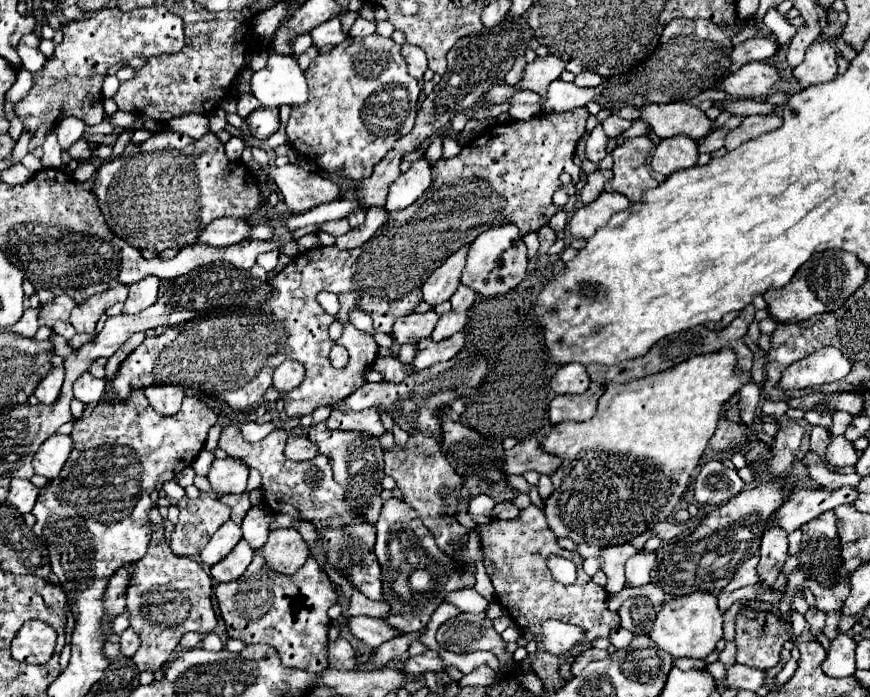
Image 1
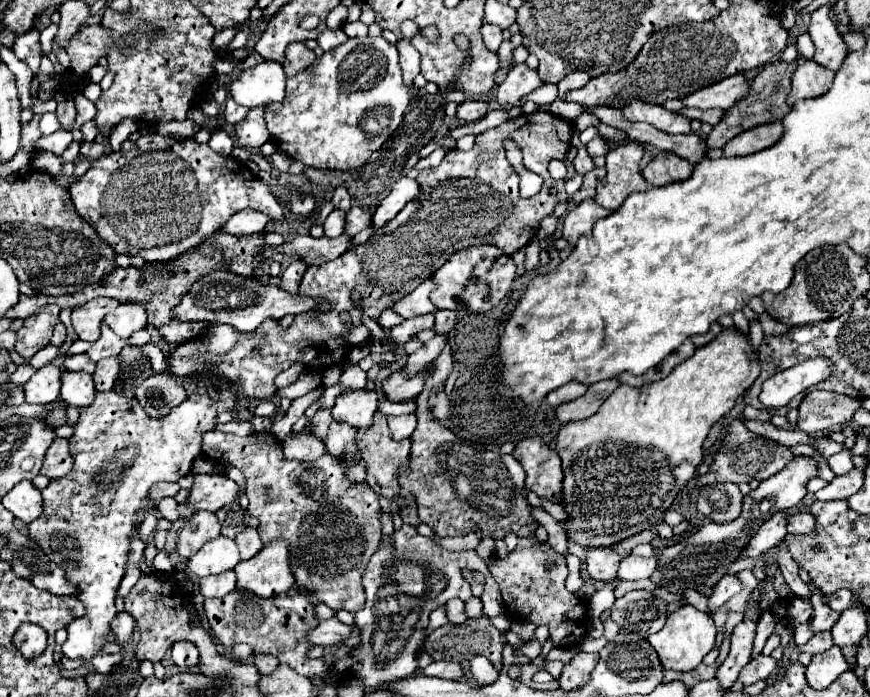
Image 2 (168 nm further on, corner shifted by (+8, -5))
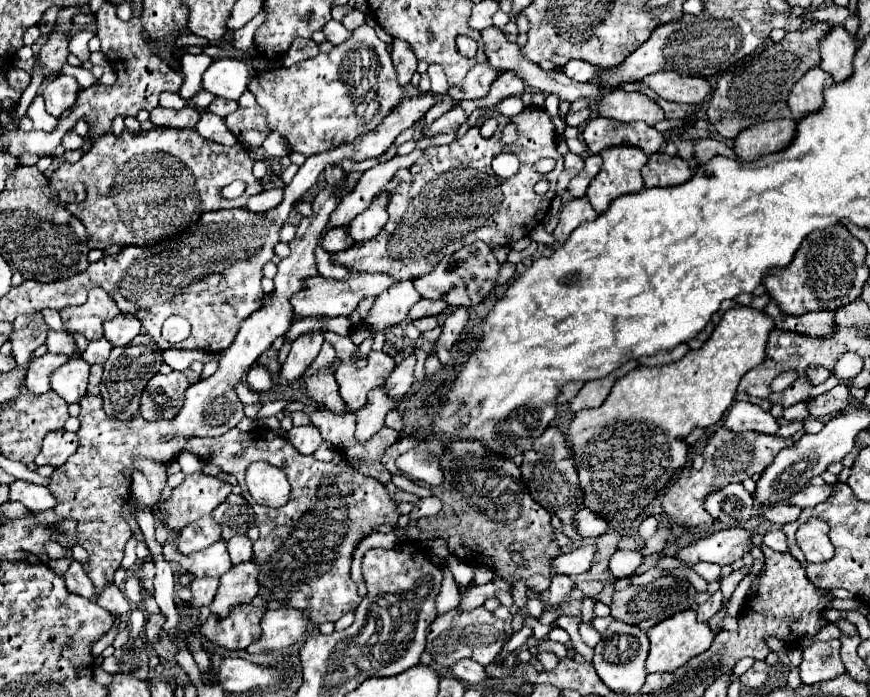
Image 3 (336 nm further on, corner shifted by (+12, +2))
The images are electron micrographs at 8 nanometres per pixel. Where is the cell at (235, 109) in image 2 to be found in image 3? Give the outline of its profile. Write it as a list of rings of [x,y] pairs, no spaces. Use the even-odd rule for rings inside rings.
[[[215,98],[215,100],[209,104],[207,110],[213,112],[213,114],[217,114],[217,116],[221,116],[221,118],[225,118],[227,114],[231,114],[231,112],[237,110],[237,102],[235,102],[235,100],[225,100],[225,98]]]

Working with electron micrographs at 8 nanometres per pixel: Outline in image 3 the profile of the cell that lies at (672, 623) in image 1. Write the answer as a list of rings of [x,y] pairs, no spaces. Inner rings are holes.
[[[687,610],[683,614],[675,614],[663,622],[659,622],[657,626],[653,626],[647,632],[649,640],[651,640],[651,650],[647,656],[647,672],[675,672],[679,666],[683,666],[685,662],[689,662],[693,656],[705,652],[711,642],[713,642],[713,632],[709,628],[709,624],[701,624],[697,622],[697,614],[695,610]]]

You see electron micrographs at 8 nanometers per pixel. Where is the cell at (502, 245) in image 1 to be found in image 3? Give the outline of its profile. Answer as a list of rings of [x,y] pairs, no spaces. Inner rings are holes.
[[[475,242],[475,244],[469,244],[461,250],[457,250],[451,256],[445,256],[439,262],[439,266],[435,266],[433,272],[429,272],[421,278],[415,278],[413,286],[421,294],[421,298],[447,300],[449,306],[471,308],[471,306],[483,302],[483,298],[493,290],[497,276],[499,276],[499,268],[501,268],[501,264],[495,260],[493,250],[485,242]]]

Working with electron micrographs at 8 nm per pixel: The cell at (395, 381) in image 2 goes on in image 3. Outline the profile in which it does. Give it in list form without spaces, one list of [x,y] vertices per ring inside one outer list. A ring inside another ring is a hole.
[[[383,388],[371,390],[371,394],[367,394],[367,406],[363,406],[363,408],[359,408],[355,412],[355,416],[357,416],[355,440],[357,442],[365,442],[371,436],[375,436],[383,428],[385,414],[393,406],[395,406],[395,402],[391,402],[391,398],[387,398]]]

